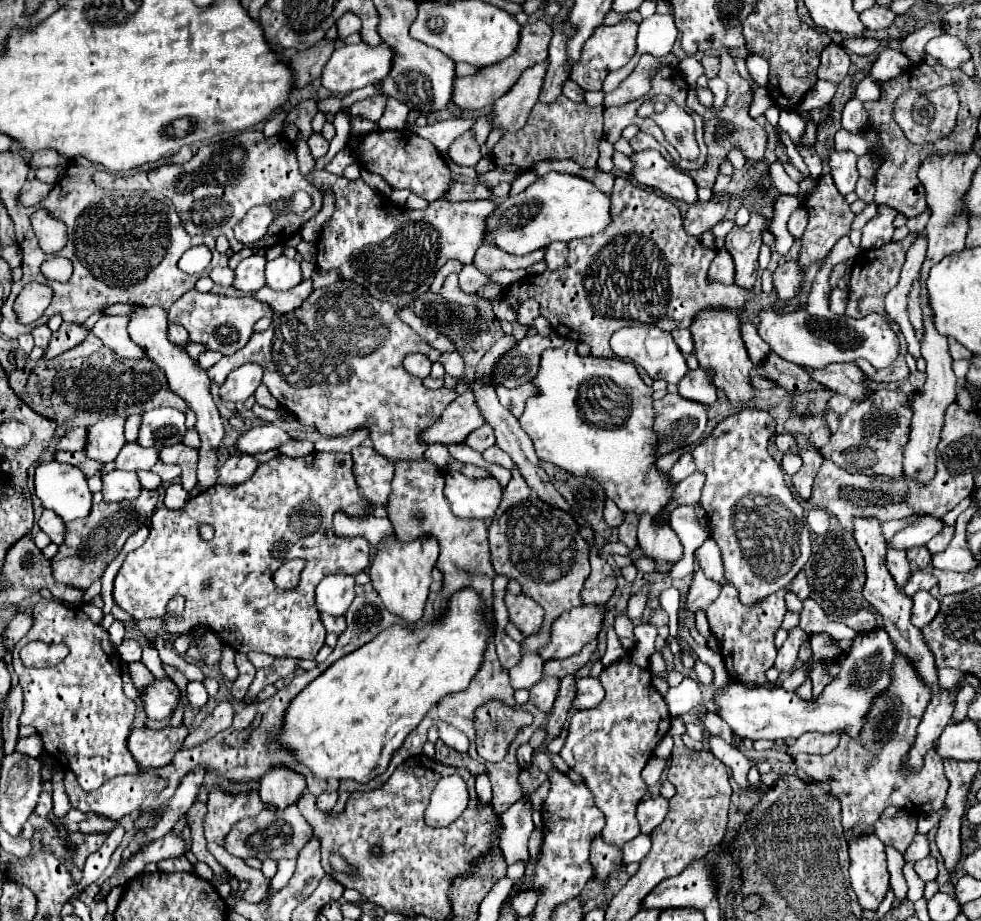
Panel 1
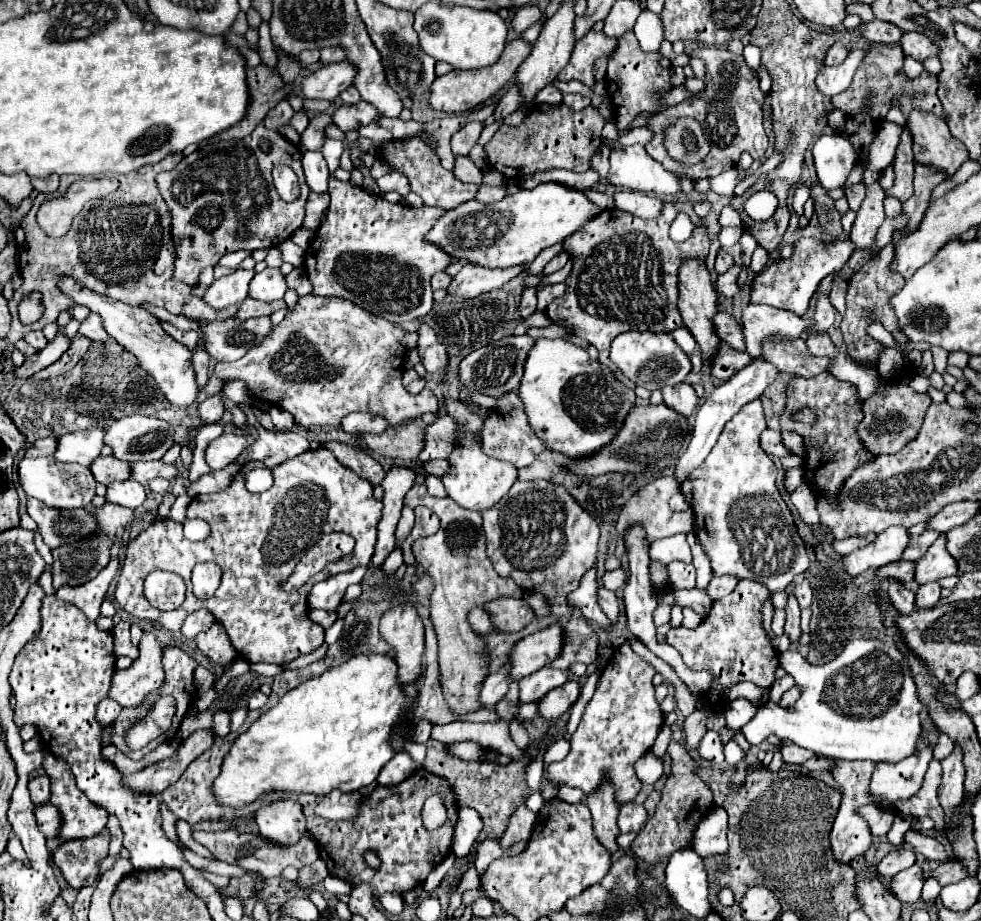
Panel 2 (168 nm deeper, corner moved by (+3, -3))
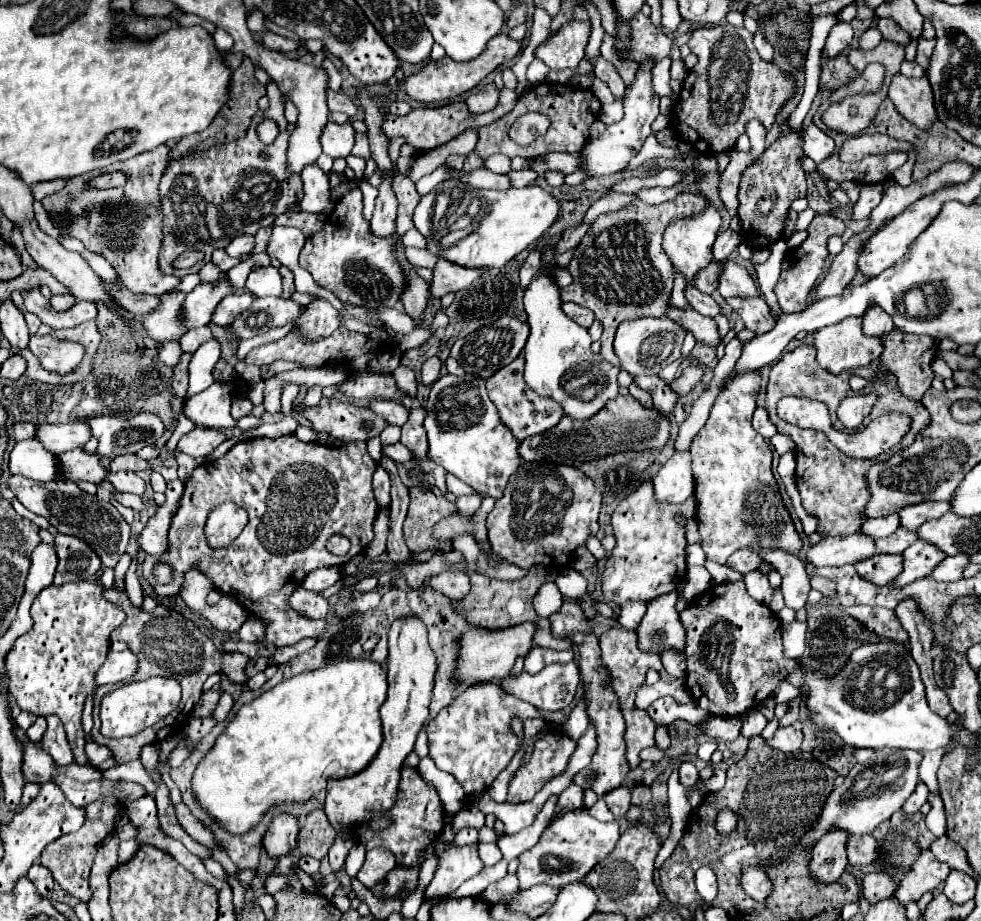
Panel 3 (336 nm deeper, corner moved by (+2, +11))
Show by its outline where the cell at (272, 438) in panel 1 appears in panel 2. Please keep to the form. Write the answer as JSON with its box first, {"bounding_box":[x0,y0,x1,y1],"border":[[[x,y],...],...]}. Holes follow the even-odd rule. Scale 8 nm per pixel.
{"bounding_box":[206,434,256,470],"border":[[[222,434],[220,438],[212,440],[210,446],[206,448],[206,462],[212,470],[224,468],[232,462],[238,460],[238,456],[256,442],[254,436],[250,434]]]}

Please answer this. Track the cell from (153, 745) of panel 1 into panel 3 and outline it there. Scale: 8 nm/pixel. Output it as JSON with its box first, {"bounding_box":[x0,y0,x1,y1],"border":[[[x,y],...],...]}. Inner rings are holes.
{"bounding_box":[85,738,115,770],"border":[[[87,738],[85,748],[87,748],[87,760],[89,760],[91,766],[95,766],[99,770],[107,770],[107,768],[115,766],[115,760],[113,760],[111,752],[105,746],[99,746],[91,738]]]}

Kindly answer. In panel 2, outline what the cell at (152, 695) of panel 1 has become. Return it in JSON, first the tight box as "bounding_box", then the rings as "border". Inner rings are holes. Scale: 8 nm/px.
{"bounding_box":[108,632,164,708],"border":[[[144,632],[140,642],[140,656],[132,662],[130,668],[114,672],[108,696],[124,708],[136,708],[148,698],[150,692],[160,690],[164,680],[162,648],[158,646],[154,634]]]}

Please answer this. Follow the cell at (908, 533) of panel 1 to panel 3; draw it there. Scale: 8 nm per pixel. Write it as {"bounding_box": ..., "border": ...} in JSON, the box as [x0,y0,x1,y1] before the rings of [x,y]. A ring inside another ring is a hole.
{"bounding_box":[805,534,877,568],"border":[[[851,534],[851,536],[833,536],[823,538],[819,544],[811,546],[805,554],[807,562],[815,568],[819,566],[845,566],[857,564],[865,558],[877,554],[875,540],[867,534]]]}

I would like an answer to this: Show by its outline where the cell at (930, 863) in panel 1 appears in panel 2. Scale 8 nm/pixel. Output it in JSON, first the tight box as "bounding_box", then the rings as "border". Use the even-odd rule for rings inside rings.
{"bounding_box":[890,864,924,904],"border":[[[914,864],[908,870],[902,870],[890,882],[890,890],[896,894],[900,902],[906,904],[914,904],[920,898],[922,886],[924,886],[924,870],[918,864]]]}

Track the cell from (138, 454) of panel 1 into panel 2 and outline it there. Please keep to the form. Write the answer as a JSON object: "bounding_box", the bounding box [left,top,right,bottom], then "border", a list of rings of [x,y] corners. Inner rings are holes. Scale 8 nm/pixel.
{"bounding_box":[90,456,130,484],"border":[[[104,456],[104,458],[98,458],[92,466],[90,466],[94,478],[102,484],[110,484],[114,480],[128,480],[130,478],[130,464],[128,462],[122,462],[118,458],[112,458],[112,456]]]}

